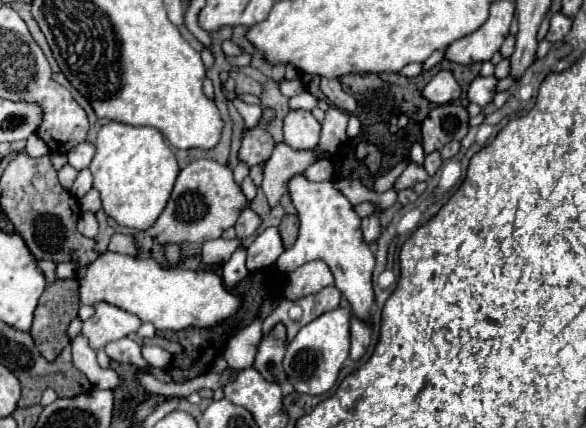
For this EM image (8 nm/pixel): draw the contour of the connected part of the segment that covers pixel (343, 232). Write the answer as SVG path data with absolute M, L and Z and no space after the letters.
M295 175L289 181L289 193L297 209L301 227L295 245L291 249L285 249L279 255L277 267L285 273L291 273L307 261L313 259L325 261L335 277L335 287L351 303L353 315L363 323L371 323L371 305L375 301L371 275L375 267L375 257L365 245L365 241L361 239L361 229L359 229L361 217L355 213L349 199L339 189L335 189L329 181L311 183L303 175Z

